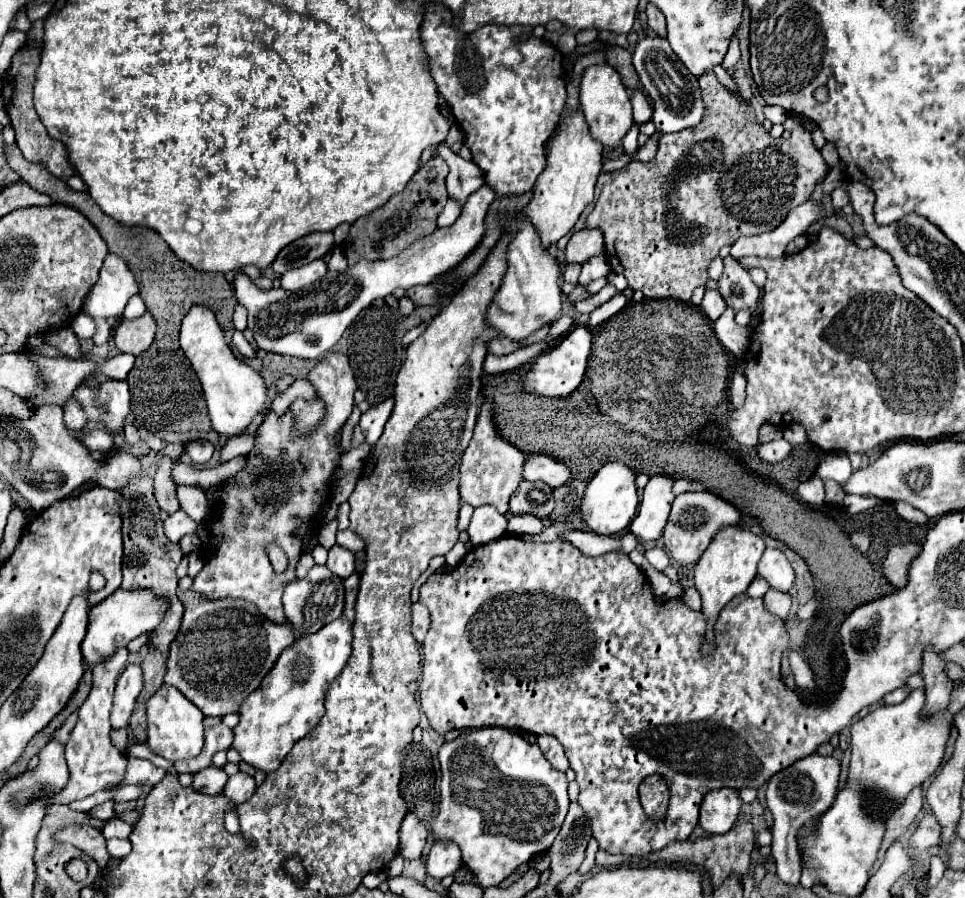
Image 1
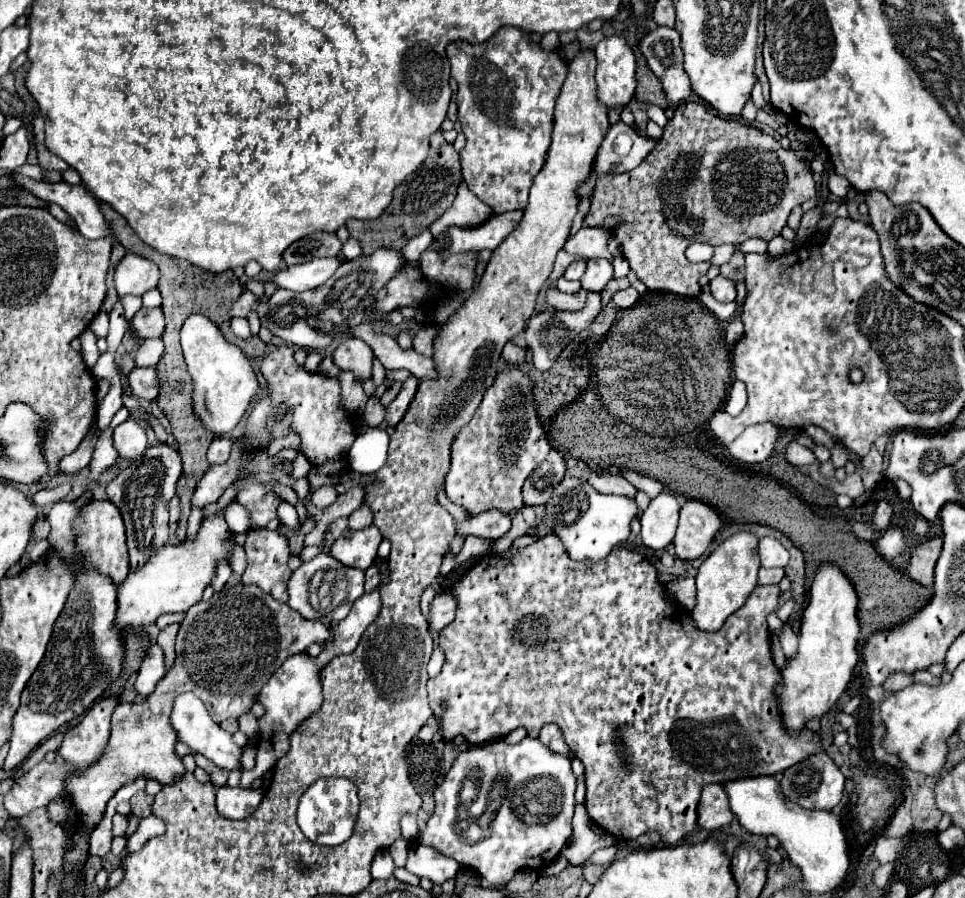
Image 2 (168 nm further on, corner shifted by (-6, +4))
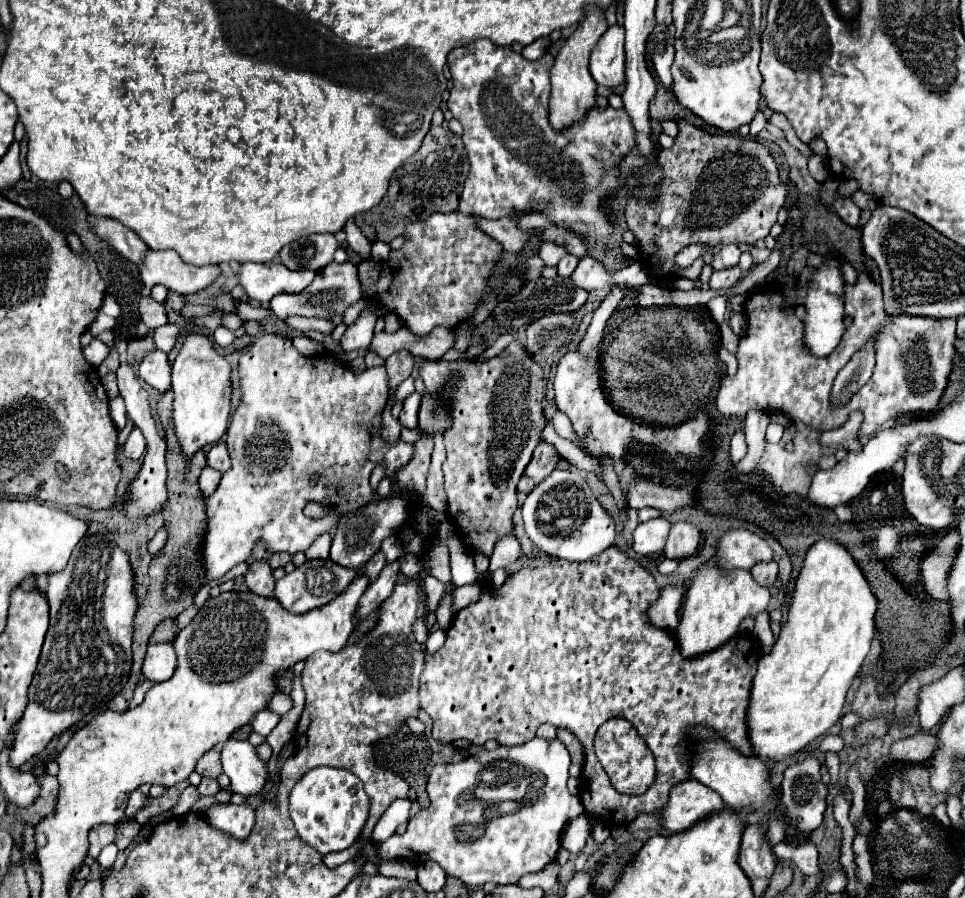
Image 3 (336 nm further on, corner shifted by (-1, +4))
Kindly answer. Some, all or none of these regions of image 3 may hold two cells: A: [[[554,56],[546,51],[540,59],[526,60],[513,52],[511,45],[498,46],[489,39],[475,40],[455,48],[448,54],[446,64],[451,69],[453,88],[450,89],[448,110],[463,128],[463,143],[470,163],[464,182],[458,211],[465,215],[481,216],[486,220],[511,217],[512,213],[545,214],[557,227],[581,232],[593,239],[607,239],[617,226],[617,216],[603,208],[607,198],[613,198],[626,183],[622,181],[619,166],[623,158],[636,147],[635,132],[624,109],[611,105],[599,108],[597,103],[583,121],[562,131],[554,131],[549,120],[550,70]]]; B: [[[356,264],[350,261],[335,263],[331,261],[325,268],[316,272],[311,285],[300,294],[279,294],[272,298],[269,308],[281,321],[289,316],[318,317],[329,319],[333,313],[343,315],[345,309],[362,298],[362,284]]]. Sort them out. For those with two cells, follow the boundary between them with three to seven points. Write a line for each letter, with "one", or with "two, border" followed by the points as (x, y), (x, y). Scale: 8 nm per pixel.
A: one
B: one

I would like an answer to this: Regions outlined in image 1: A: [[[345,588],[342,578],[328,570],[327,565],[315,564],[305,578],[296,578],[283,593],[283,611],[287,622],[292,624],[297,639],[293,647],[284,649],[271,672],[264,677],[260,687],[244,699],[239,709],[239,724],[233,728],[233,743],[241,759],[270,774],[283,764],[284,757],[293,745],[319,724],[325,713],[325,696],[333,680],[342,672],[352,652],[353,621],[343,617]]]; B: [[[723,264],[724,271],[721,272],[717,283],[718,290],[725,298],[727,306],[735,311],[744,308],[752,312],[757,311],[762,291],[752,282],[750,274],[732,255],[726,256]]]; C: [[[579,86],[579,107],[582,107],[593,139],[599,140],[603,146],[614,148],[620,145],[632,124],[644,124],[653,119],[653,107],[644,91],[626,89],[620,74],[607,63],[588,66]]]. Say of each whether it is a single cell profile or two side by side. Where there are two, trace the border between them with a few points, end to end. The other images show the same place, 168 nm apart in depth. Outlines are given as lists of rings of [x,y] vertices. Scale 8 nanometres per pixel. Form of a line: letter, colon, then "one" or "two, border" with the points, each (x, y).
A: two, border (342, 617), (333, 619), (315, 632), (297, 635)
B: one
C: two, border (630, 92), (632, 119), (634, 122)

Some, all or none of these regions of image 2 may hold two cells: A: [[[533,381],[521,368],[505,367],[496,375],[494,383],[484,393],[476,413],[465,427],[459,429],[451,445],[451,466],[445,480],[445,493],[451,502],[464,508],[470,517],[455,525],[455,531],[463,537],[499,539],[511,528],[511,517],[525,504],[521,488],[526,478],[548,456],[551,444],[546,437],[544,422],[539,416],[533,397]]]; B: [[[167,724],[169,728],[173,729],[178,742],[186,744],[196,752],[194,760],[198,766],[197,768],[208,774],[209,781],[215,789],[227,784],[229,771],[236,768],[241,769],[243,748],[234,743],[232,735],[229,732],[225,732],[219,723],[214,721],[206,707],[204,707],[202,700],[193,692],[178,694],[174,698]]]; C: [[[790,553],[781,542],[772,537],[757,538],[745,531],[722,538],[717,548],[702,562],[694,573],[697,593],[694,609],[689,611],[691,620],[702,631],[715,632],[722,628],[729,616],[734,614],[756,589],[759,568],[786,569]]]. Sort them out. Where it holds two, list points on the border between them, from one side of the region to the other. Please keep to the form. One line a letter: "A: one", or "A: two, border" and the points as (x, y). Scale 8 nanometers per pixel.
A: two, border (470, 515), (476, 515), (482, 510), (488, 510), (493, 507), (511, 515)
B: two, border (196, 754), (204, 755), (228, 771)
C: two, border (759, 539), (757, 554), (761, 566)

